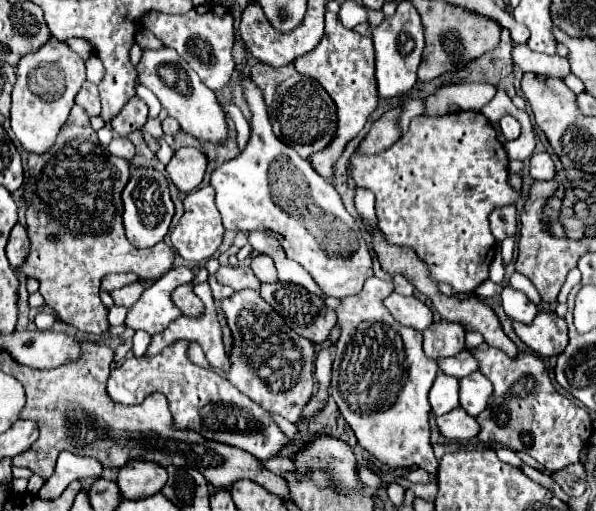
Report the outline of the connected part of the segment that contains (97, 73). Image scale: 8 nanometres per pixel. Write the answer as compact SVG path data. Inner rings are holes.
M91 56L87 62L85 62L85 68L87 68L87 80L99 84L101 78L103 78L103 64L97 56Z

